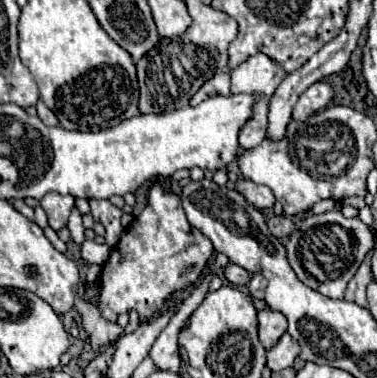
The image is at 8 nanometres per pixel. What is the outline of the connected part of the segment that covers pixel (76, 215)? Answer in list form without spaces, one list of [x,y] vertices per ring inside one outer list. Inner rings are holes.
[[[75,207],[71,209],[71,217],[69,217],[67,227],[69,227],[69,231],[71,231],[71,239],[73,239],[75,243],[83,243],[83,241],[85,241],[85,237],[83,237],[85,227],[83,227],[83,223],[81,223],[81,213],[79,213]]]

